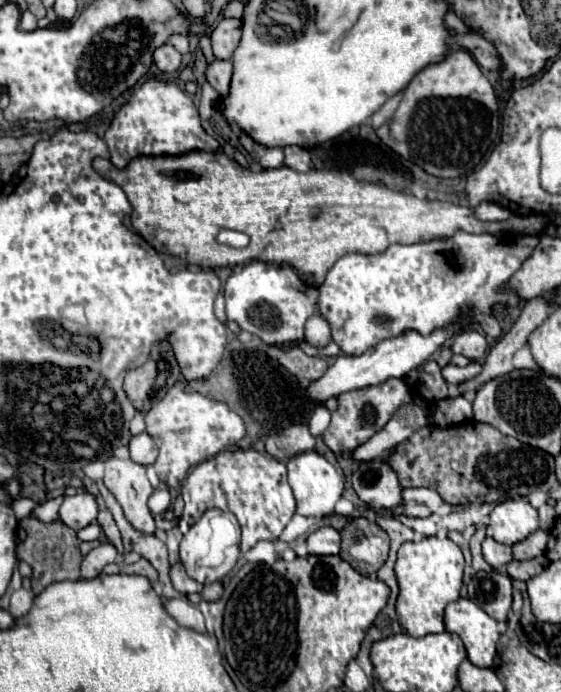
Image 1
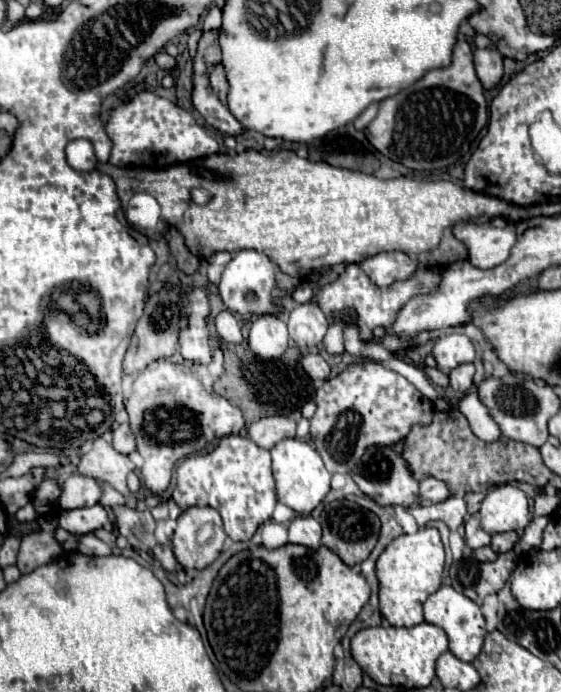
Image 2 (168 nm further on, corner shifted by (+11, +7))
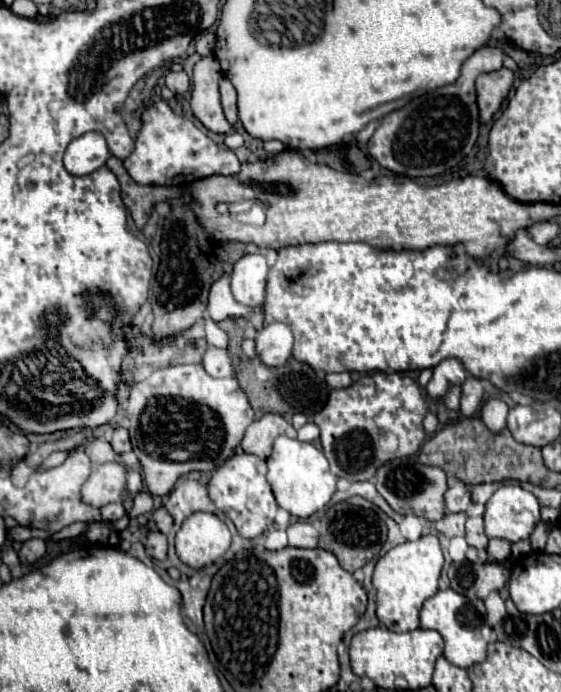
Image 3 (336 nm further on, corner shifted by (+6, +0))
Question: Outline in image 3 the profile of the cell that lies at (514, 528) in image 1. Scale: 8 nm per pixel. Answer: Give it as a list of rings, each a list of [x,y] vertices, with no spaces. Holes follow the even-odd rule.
[[[519,482],[502,484],[486,503],[484,527],[490,539],[500,537],[510,543],[516,543],[530,537],[538,521],[540,503],[530,491],[522,489]]]

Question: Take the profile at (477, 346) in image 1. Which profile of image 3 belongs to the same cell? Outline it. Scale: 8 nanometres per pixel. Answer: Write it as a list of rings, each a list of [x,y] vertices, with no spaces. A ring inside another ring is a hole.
[[[444,359],[434,367],[434,375],[426,385],[430,397],[442,397],[450,385],[460,385],[466,379],[466,369],[458,359]]]

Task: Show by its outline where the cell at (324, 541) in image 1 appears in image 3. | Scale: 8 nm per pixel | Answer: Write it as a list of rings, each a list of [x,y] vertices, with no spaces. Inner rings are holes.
[[[296,521],[288,527],[288,543],[290,547],[316,549],[318,547],[318,529],[308,521]]]

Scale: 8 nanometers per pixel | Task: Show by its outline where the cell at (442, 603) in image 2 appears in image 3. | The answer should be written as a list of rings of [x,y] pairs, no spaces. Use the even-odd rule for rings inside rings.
[[[454,589],[438,591],[422,605],[420,627],[434,629],[444,637],[444,657],[456,667],[468,669],[476,663],[482,663],[482,659],[486,659],[486,647],[490,643],[492,629],[486,623],[486,609],[480,599],[470,601],[464,595],[456,593]]]

